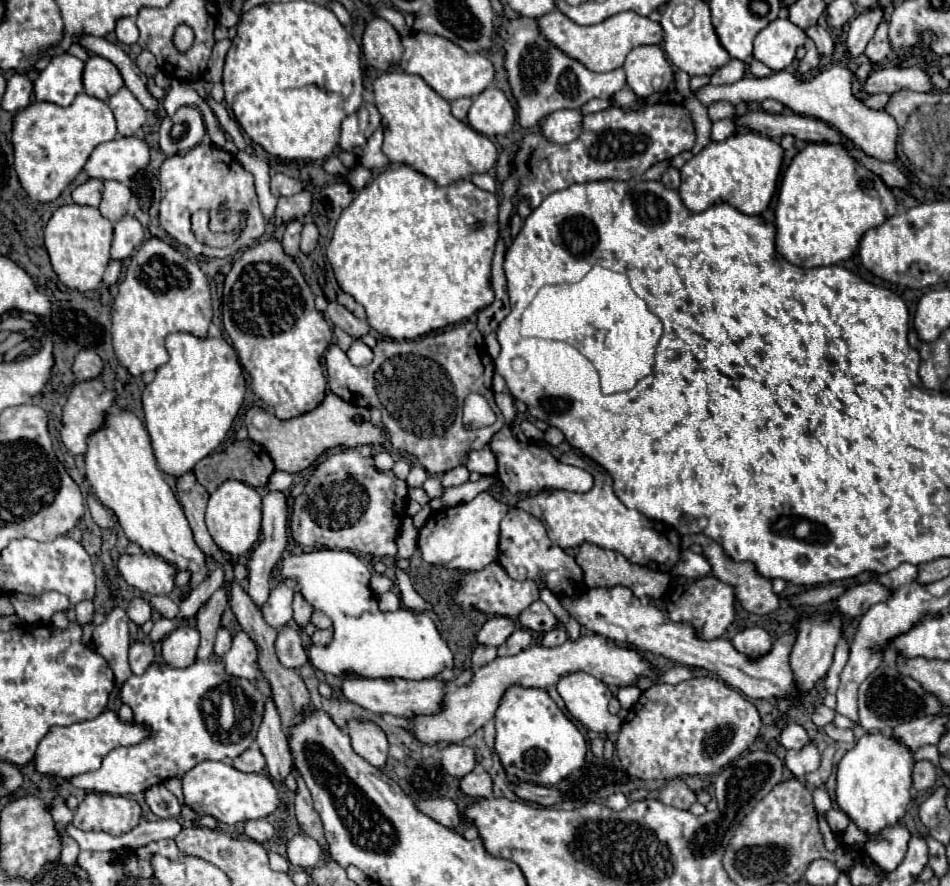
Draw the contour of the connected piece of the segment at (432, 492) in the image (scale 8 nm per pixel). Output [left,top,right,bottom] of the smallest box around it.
[422,476,444,500]

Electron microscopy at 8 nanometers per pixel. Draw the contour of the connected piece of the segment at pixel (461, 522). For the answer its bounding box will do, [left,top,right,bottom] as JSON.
[418,491,508,571]

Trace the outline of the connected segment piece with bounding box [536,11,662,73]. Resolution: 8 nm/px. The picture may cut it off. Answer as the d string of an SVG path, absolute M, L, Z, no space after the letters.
M550 11L536 21L538 21L540 33L554 47L558 47L568 57L580 61L586 69L590 69L594 73L606 73L606 71L618 69L618 67L622 67L630 49L634 49L638 45L658 45L662 41L662 27L658 23L650 21L648 17L636 15L634 11L624 11L624 13L612 15L606 21L598 23L598 25L590 25L590 27L576 25L560 11Z

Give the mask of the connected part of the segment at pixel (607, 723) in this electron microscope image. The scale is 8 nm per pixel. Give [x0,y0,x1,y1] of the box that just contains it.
[558,673,623,734]

